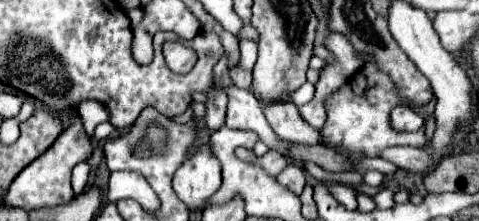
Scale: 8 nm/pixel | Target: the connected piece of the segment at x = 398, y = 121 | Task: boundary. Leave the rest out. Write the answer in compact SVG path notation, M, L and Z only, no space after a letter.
M398 105L392 109L392 125L396 129L402 129L402 131L418 131L420 127L424 127L424 119L414 113L410 107L404 107L404 105Z

